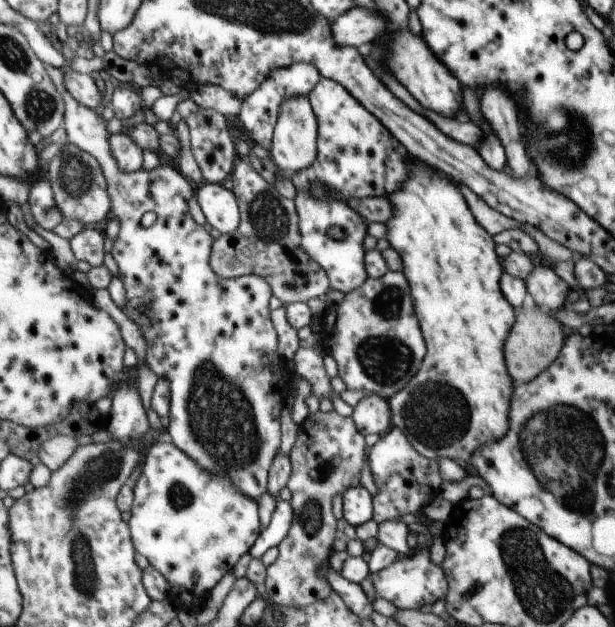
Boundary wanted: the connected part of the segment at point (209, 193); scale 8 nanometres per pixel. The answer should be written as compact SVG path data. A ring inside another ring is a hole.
M202 183L197 190L197 201L205 218L219 232L237 231L239 224L239 199L223 184Z

